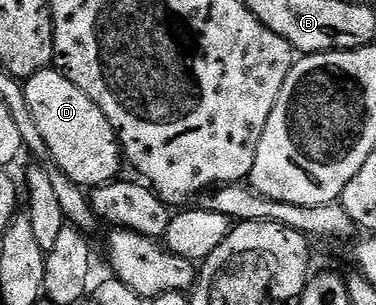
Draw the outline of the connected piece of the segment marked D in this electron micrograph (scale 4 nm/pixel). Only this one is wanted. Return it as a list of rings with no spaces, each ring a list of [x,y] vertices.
[[[51,67],[25,78],[24,88],[28,108],[40,127],[40,134],[44,135],[52,159],[71,179],[83,187],[95,187],[107,185],[119,176],[118,168],[124,165],[124,154],[118,135],[104,111],[100,111],[76,83]]]

